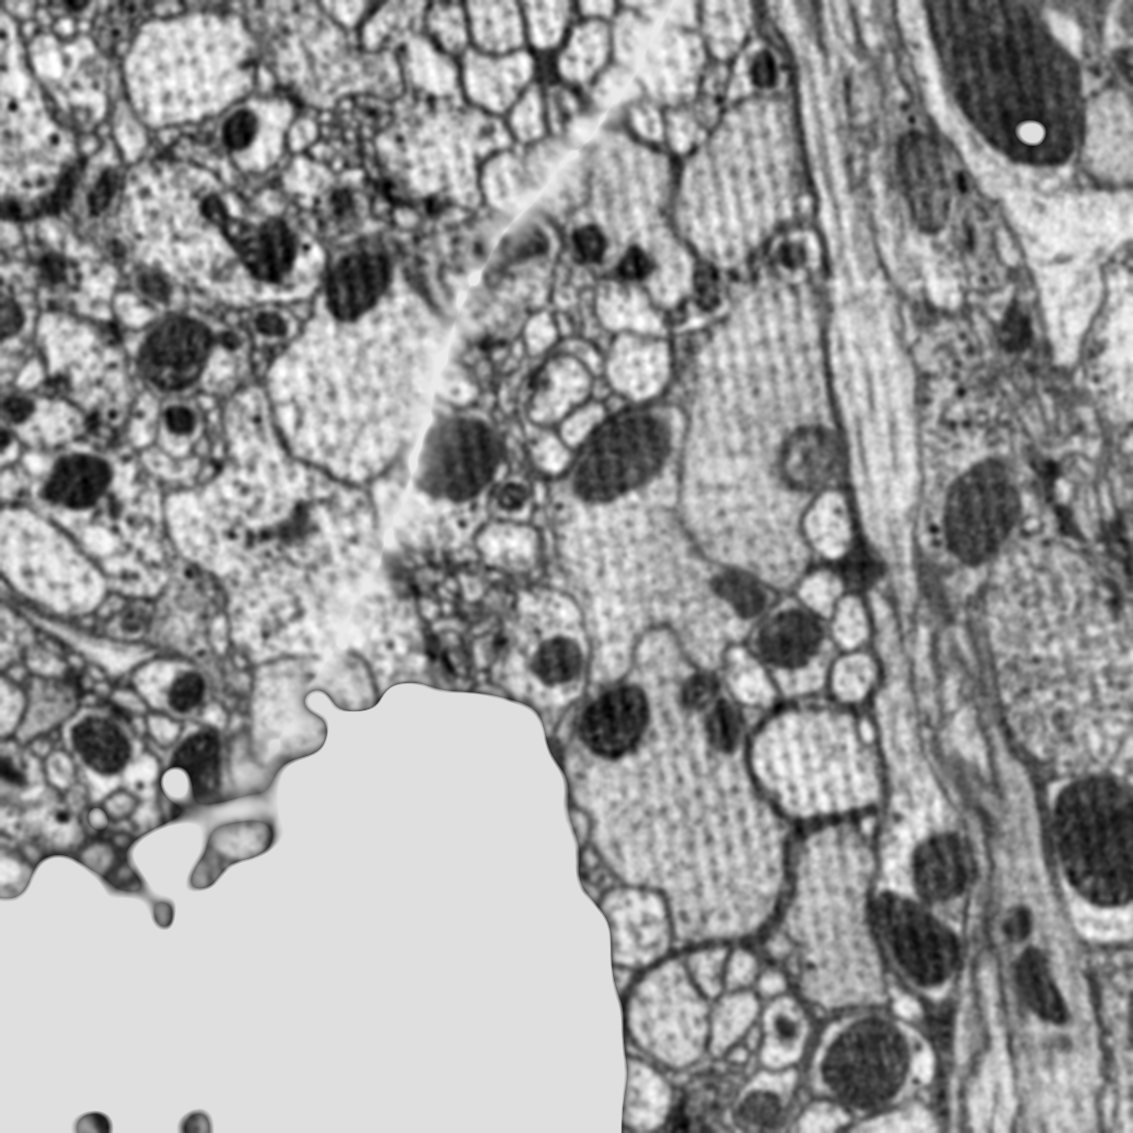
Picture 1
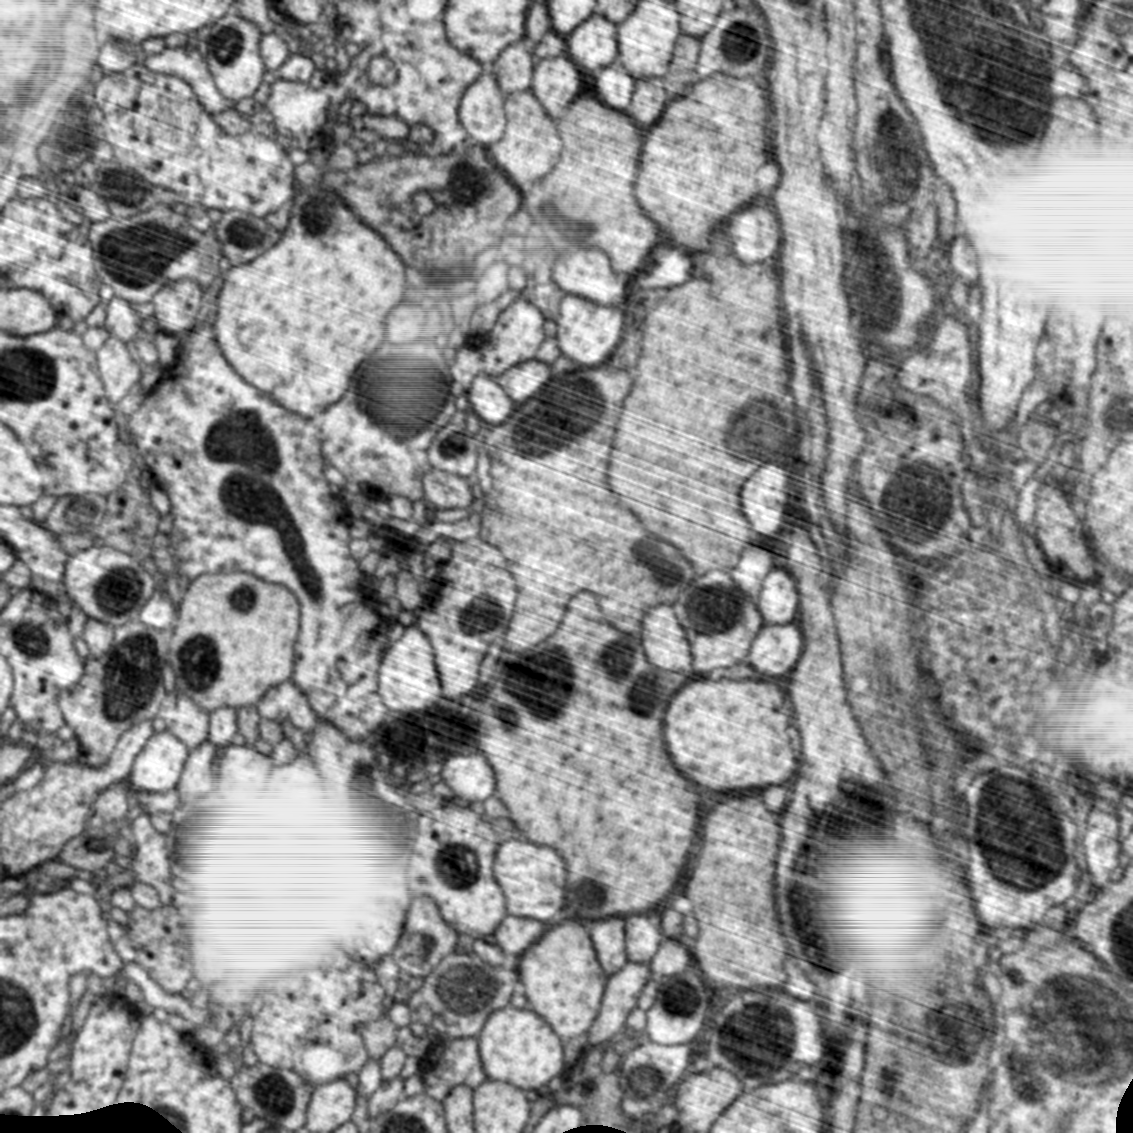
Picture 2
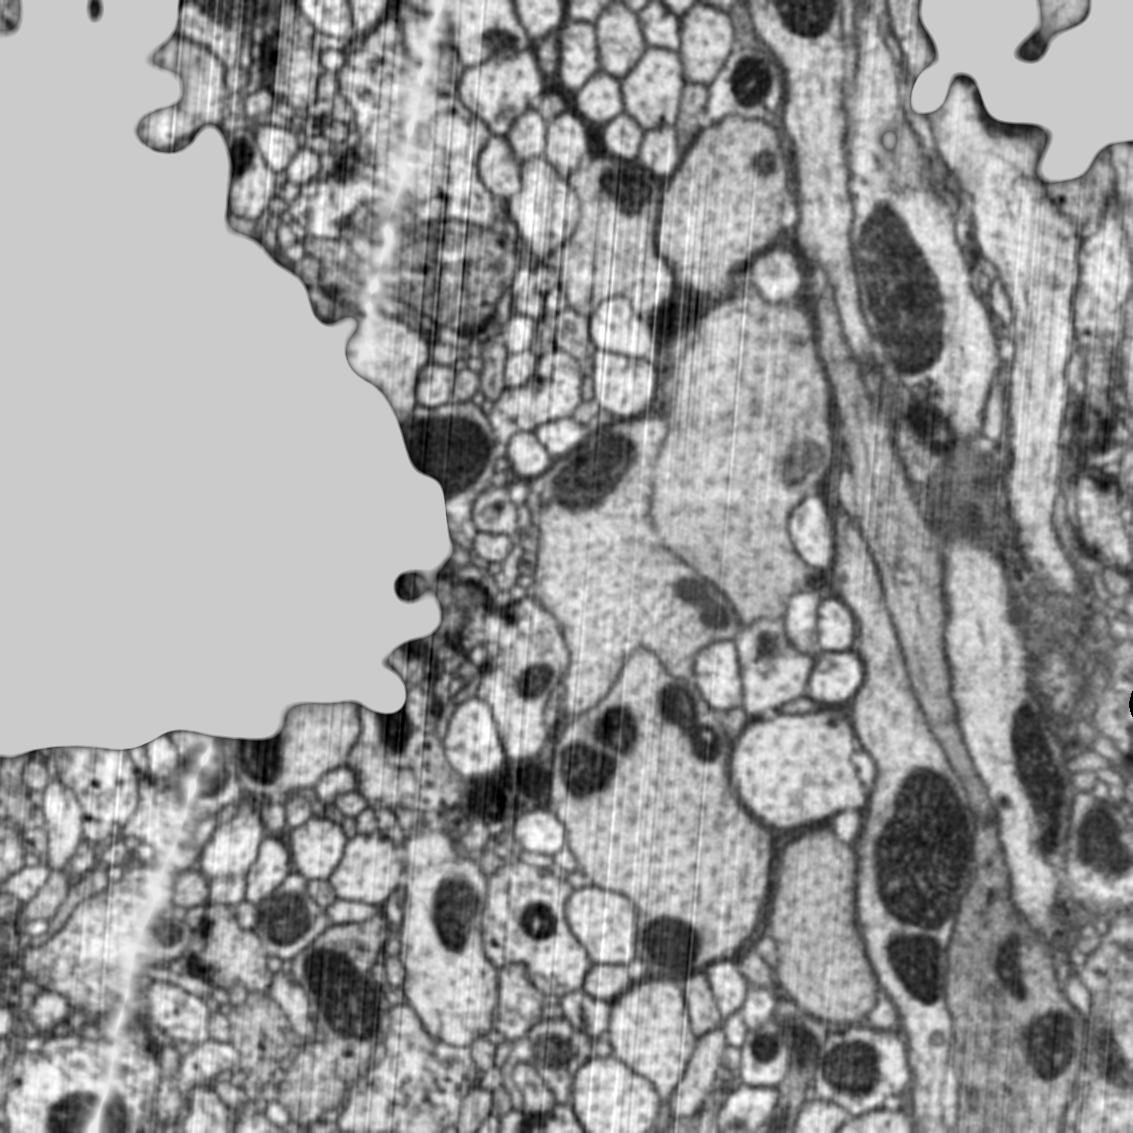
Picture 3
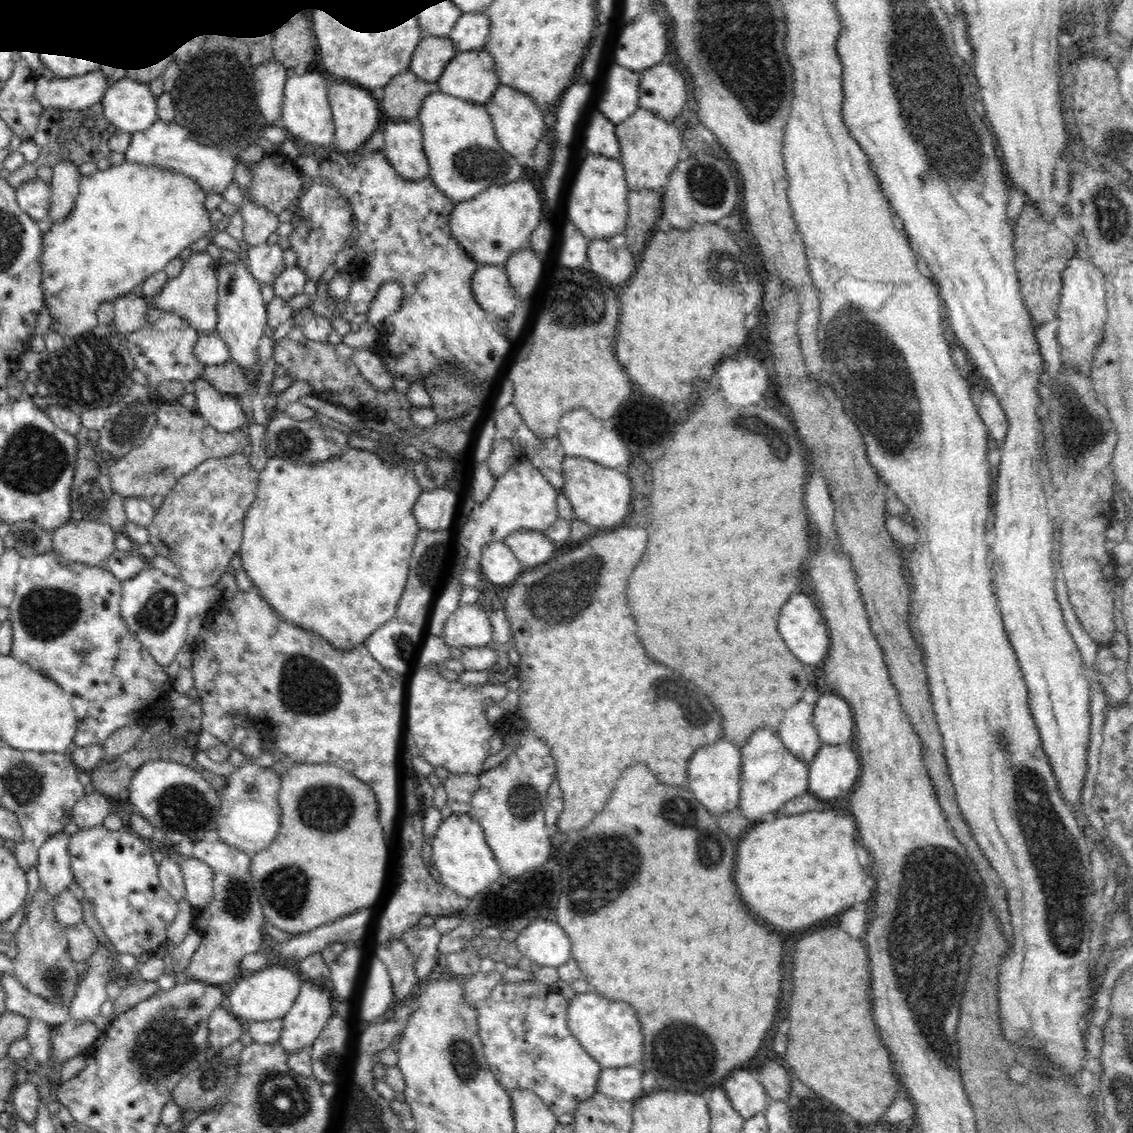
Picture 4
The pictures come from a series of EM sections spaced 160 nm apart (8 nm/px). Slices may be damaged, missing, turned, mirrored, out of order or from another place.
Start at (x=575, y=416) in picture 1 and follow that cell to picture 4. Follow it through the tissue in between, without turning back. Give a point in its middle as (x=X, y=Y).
(x=532, y=549)

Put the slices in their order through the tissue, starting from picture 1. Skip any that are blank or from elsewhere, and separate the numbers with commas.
1, 2, 3, 4

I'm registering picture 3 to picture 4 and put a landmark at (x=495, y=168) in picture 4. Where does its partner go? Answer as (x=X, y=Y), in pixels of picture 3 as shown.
(x=501, y=50)

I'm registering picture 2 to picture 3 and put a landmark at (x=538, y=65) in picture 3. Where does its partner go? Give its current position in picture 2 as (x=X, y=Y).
(x=523, y=15)

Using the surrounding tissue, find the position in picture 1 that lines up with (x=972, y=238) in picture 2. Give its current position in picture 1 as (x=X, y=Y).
(x=1006, y=251)

